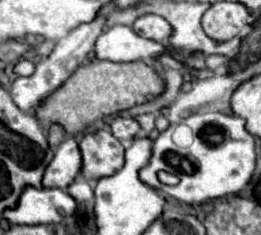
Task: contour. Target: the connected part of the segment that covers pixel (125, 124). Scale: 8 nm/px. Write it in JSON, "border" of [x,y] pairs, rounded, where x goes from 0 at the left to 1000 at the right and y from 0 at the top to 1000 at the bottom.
{"border":[[[444,498],[421,549],[429,549],[429,574],[467,609],[498,609],[498,591],[513,591],[536,566],[536,532],[506,498]]]}

